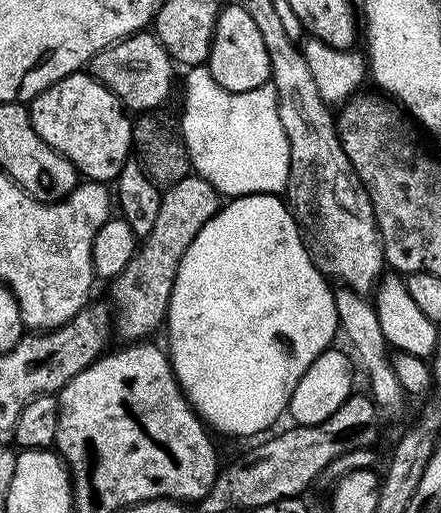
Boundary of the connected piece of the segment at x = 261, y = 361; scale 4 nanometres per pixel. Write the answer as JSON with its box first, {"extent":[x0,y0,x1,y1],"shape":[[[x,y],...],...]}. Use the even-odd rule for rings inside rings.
{"extent":[166,193,340,437],"shape":[[[251,193],[248,197],[231,198],[216,214],[204,224],[202,231],[190,243],[186,255],[182,255],[182,263],[178,267],[176,282],[170,295],[166,330],[168,329],[168,345],[166,352],[172,362],[172,370],[180,390],[188,398],[188,404],[196,410],[196,416],[207,423],[213,430],[229,433],[232,437],[252,437],[263,429],[268,429],[280,416],[285,416],[290,399],[294,395],[294,387],[298,387],[298,379],[306,375],[310,363],[318,359],[318,355],[329,352],[332,340],[340,329],[340,320],[336,314],[336,295],[333,286],[328,286],[329,278],[316,270],[304,241],[300,238],[300,229],[296,226],[297,218],[293,210],[279,196],[270,193]]]}

